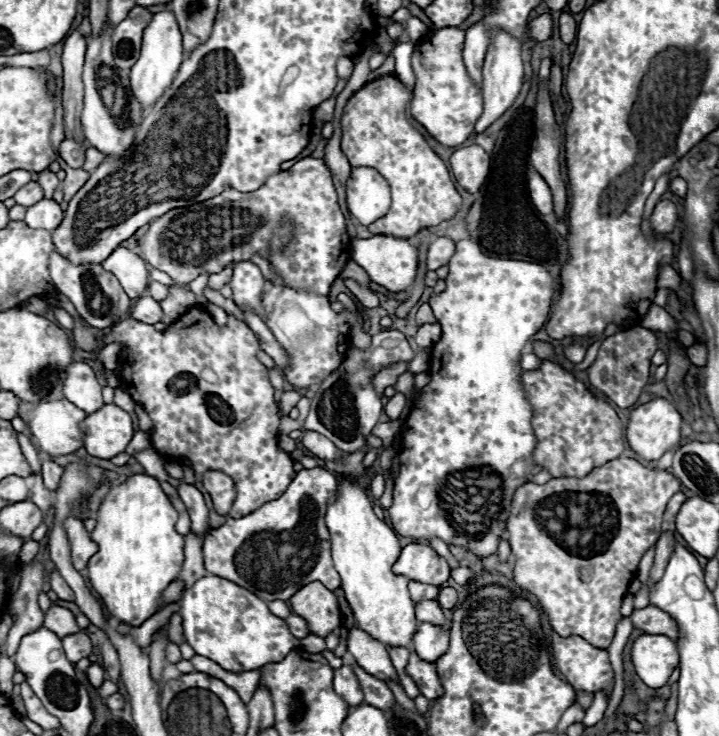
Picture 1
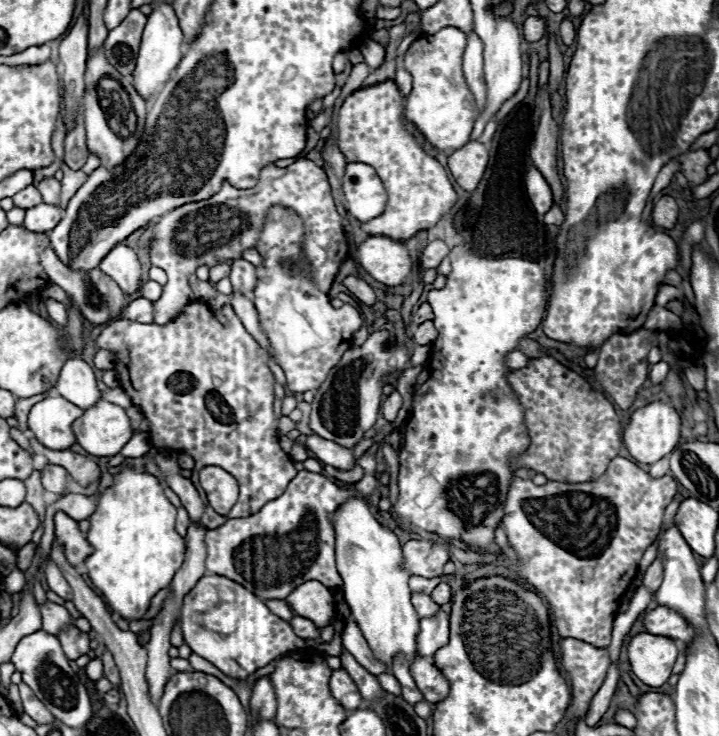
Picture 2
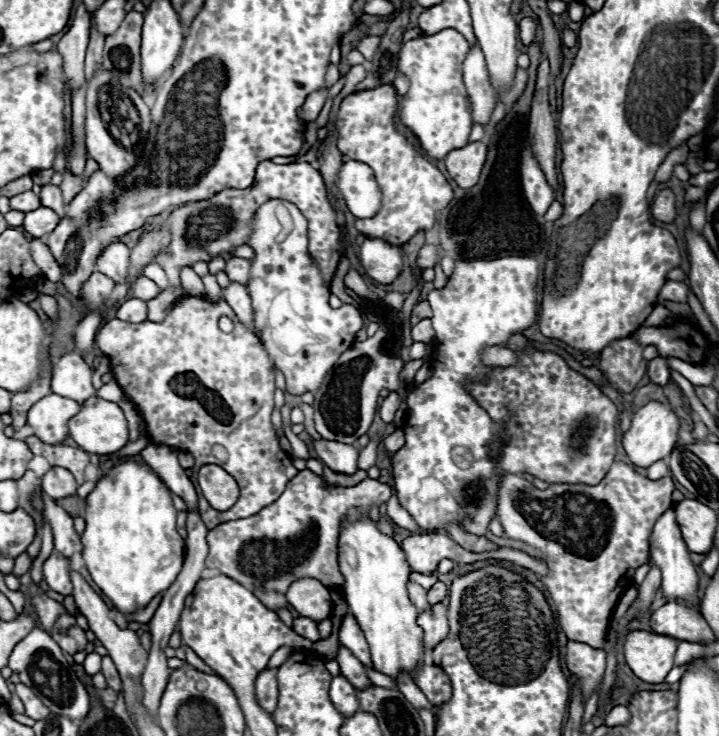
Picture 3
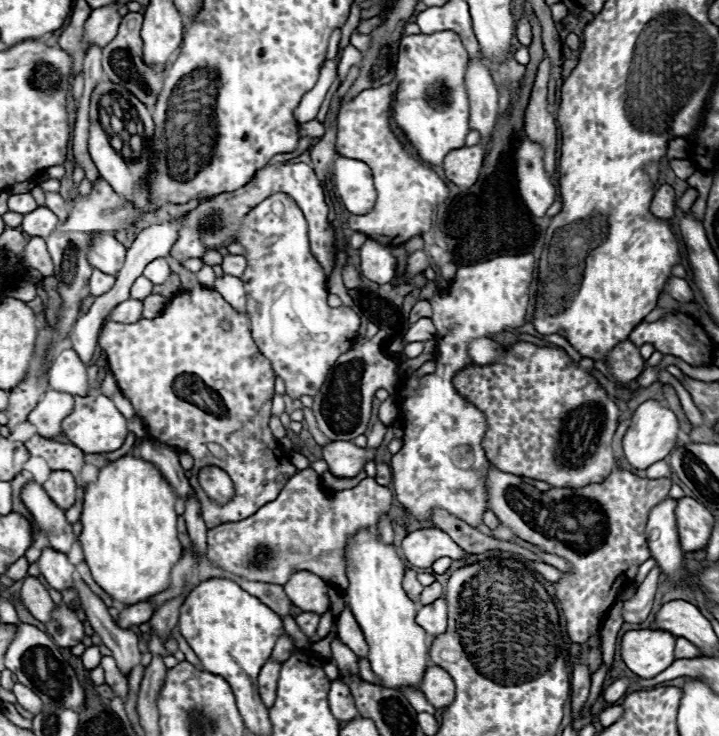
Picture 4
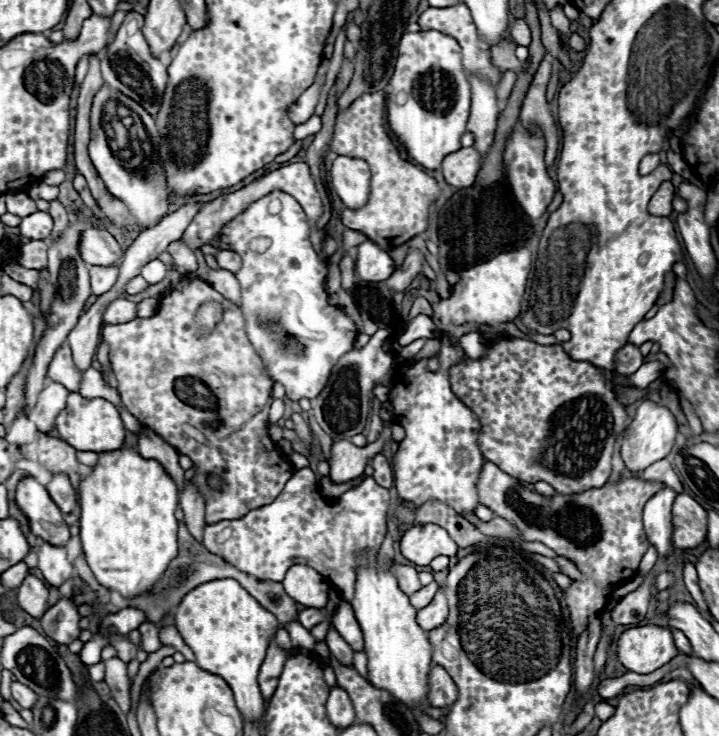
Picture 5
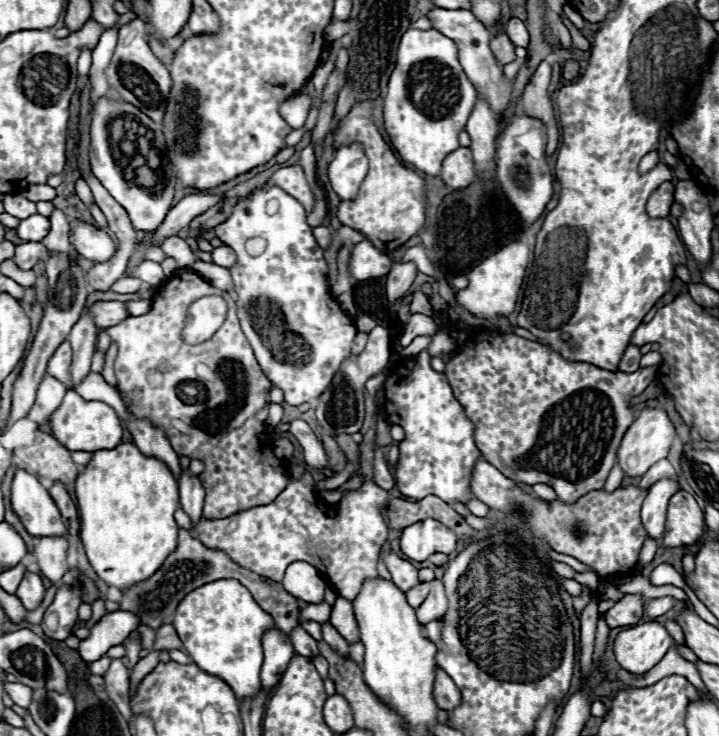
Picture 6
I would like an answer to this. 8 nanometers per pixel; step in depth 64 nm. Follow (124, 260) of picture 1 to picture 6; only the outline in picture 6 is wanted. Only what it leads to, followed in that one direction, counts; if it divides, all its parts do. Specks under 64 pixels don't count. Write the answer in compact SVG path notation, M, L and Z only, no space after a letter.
M82 220L70 222L70 242L82 258L92 262L108 262L116 254L116 244L108 232L84 224Z

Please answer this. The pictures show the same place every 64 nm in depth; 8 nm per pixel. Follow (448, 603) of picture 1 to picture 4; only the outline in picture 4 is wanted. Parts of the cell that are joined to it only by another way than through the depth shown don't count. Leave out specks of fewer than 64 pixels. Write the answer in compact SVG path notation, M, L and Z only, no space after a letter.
M434 582L434 584L426 586L426 588L424 588L424 592L420 594L420 604L422 604L422 606L432 604L432 602L434 602L434 600L438 600L442 594L444 594L442 584L440 584L440 582Z

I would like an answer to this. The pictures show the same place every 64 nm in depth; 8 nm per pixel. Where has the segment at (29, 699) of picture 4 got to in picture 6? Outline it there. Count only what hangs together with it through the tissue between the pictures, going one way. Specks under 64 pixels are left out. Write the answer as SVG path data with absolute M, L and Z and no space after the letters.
M6 682L4 690L10 694L14 704L18 704L22 708L30 706L30 702L32 702L32 688L28 688L24 684L18 684L18 682Z

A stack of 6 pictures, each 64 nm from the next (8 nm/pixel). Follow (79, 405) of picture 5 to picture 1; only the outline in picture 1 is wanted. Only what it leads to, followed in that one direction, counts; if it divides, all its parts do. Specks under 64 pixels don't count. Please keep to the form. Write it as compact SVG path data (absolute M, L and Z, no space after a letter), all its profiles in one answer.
M104 404L98 412L88 414L80 422L80 428L88 454L102 460L112 460L124 452L134 436L132 416L116 404Z

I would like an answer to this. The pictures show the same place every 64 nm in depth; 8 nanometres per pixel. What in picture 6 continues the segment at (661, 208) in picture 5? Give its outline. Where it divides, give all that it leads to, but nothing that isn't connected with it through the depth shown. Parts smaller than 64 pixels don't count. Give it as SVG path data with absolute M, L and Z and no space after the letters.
M664 182L658 186L658 190L648 198L648 214L652 218L666 218L670 214L670 206L674 202L674 184Z

